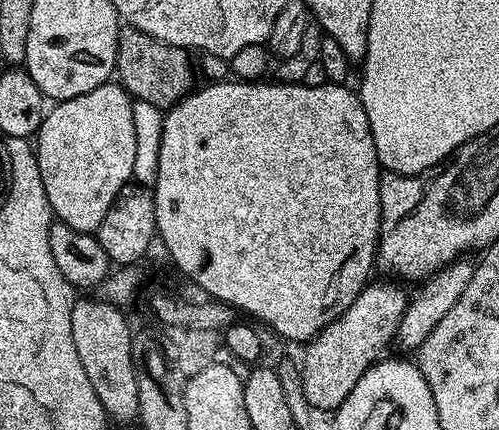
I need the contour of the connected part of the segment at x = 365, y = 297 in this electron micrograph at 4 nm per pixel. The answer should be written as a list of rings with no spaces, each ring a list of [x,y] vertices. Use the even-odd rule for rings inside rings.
[[[384,284],[388,285],[365,285],[345,313],[338,315],[338,319],[331,321],[317,337],[307,342],[305,349],[308,350],[302,356],[304,391],[305,399],[315,408],[339,409],[368,366],[381,360],[383,353],[380,352],[388,344],[393,344],[410,297],[399,289],[399,284]]]

